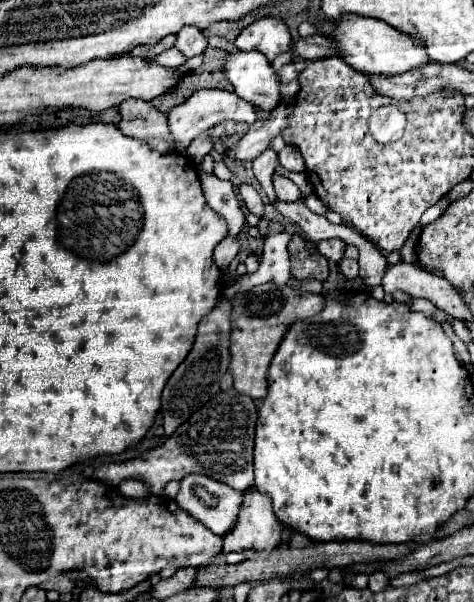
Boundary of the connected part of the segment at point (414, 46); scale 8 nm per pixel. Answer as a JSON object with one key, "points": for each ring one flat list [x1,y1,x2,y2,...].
{"points":[[345,16,343,20,335,22,323,22,319,24,323,34,331,34,333,40,339,46,339,56,353,66,355,70,361,70,365,74,399,74,407,72,419,66,429,64,427,58,427,46,421,38,415,38,411,34,403,34,401,30,395,30,383,20,375,18,361,18,361,16]]}

